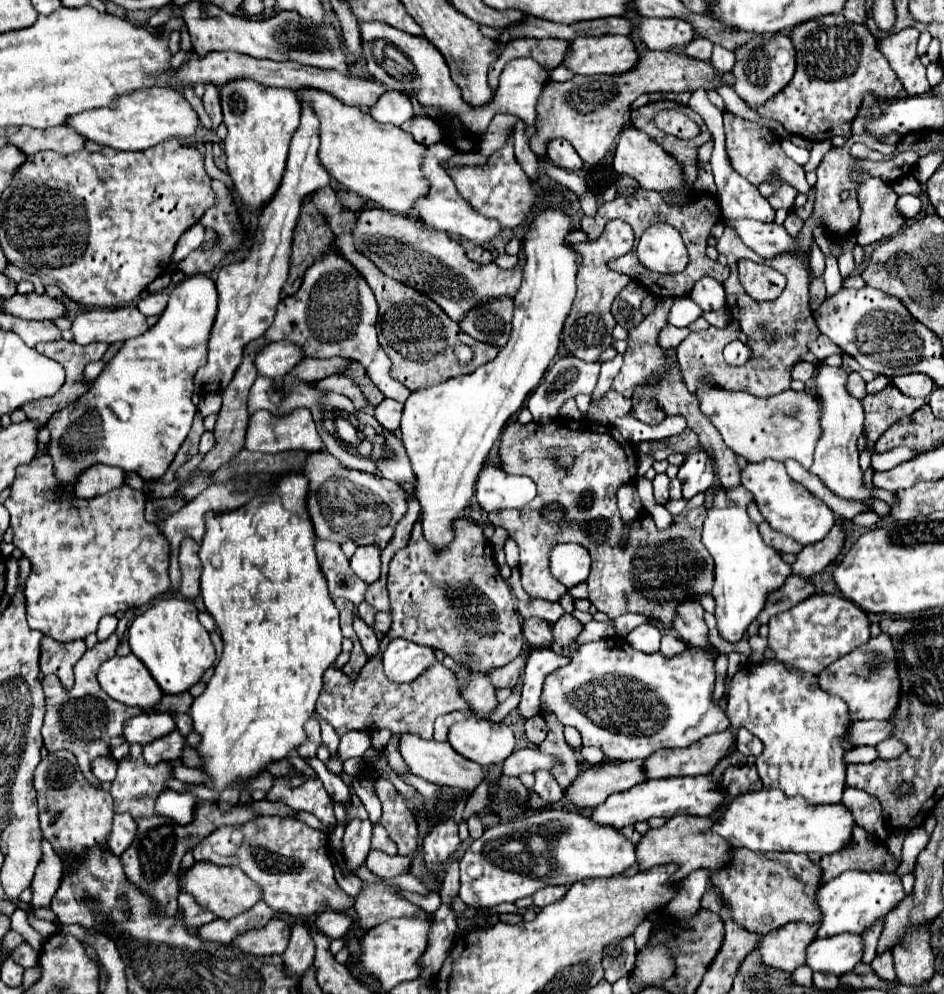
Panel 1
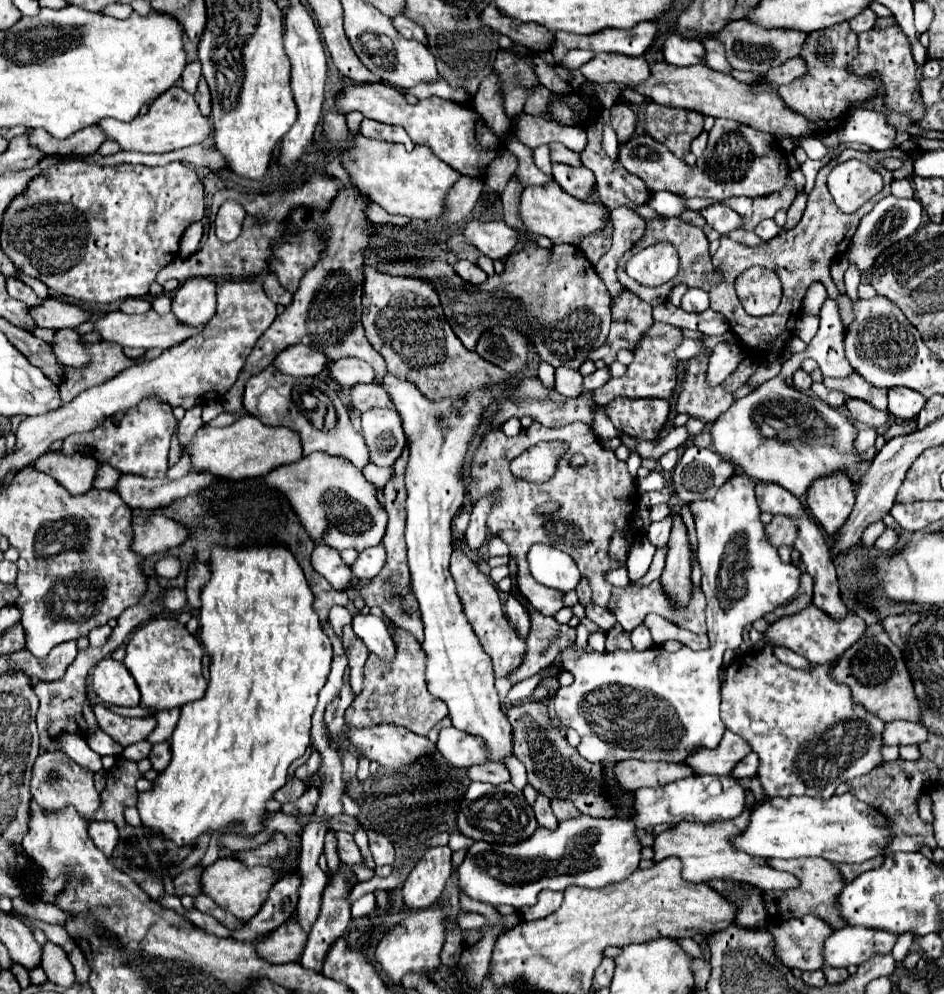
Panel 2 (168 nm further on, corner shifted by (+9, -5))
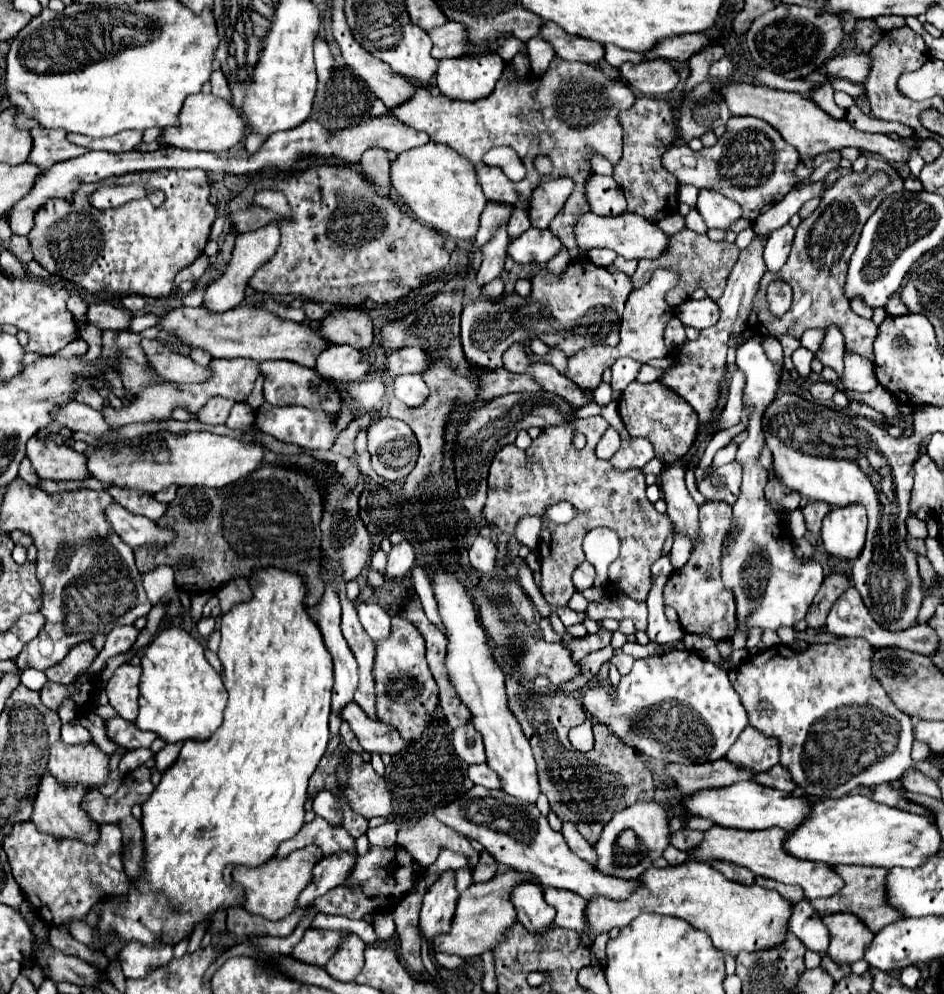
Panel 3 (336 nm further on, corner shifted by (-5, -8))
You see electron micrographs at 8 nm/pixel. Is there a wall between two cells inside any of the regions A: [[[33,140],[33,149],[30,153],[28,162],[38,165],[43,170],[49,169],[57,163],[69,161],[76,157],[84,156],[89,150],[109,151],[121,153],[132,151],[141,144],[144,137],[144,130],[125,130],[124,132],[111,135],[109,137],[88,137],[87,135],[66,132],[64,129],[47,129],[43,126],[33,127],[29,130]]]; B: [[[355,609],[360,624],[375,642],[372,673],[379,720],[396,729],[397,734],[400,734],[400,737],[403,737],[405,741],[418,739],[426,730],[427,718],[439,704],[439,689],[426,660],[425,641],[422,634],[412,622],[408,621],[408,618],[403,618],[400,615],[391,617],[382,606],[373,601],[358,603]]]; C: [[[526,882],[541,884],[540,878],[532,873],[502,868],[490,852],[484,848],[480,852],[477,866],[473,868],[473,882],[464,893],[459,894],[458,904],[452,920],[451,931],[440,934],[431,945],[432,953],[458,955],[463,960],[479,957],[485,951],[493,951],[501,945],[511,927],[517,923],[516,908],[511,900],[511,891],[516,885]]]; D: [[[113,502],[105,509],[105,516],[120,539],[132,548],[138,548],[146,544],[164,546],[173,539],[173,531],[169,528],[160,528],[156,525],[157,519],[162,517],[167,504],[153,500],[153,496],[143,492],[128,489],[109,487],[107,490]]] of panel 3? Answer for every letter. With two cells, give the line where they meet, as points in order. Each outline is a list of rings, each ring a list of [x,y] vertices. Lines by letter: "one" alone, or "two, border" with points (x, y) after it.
A: two, border (69, 133), (66, 136), (72, 142), (89, 149)
B: two, border (391, 617), (388, 634), (375, 642)
C: two, border (500, 868), (489, 879), (473, 882)
D: two, border (113, 502), (118, 502), (129, 512), (147, 516), (154, 522)

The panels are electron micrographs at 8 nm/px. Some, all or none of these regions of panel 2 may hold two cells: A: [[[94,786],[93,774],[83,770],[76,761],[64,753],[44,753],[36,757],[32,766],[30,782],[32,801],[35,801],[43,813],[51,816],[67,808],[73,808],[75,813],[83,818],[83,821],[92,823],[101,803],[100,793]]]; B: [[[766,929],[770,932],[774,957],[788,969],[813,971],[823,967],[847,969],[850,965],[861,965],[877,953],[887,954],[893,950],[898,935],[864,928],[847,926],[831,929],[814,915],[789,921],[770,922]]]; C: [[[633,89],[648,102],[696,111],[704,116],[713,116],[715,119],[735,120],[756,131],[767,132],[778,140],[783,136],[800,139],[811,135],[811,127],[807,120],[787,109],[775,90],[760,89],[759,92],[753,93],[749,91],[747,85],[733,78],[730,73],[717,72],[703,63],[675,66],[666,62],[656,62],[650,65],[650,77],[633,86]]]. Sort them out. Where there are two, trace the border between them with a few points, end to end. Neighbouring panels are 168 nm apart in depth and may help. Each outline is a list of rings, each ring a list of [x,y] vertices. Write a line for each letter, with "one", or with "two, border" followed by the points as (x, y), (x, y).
A: one
B: two, border (833, 932), (822, 942), (821, 955), (823, 966)
C: one

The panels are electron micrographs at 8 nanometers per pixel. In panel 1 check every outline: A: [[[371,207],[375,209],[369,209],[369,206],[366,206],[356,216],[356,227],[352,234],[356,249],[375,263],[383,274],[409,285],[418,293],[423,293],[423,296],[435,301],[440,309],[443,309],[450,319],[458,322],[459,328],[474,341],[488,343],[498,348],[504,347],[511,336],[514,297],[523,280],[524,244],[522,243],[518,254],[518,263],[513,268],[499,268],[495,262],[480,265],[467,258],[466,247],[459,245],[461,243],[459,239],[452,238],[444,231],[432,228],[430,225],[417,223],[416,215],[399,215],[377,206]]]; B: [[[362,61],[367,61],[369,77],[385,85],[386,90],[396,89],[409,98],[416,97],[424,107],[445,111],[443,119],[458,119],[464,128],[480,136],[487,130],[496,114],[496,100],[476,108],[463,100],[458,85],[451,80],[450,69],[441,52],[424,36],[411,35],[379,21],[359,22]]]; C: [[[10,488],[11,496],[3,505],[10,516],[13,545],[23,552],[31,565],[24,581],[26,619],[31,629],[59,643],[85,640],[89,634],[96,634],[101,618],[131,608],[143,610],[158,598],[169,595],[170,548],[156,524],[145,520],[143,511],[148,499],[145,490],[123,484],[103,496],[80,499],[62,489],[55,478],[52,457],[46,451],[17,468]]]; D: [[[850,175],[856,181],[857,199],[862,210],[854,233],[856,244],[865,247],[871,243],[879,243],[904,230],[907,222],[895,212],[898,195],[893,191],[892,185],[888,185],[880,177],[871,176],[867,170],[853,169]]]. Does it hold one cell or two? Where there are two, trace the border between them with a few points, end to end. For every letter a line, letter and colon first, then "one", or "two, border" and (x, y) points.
A: two, border (513, 300), (508, 297), (491, 299), (469, 310), (458, 322)
B: one
C: one
D: one

